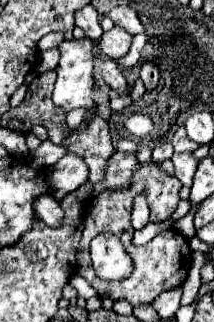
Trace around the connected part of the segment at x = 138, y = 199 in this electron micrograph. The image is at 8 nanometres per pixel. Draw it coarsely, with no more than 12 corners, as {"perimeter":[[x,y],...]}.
{"perimeter":[[145,194],[133,202],[131,226],[141,230],[149,222],[149,206]]}

